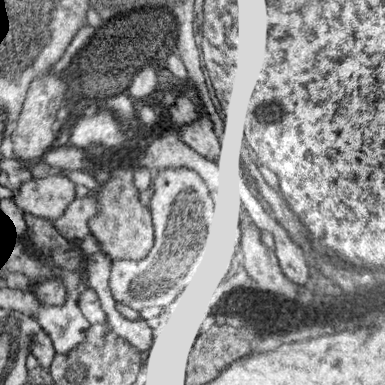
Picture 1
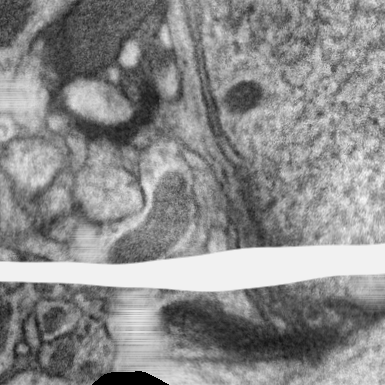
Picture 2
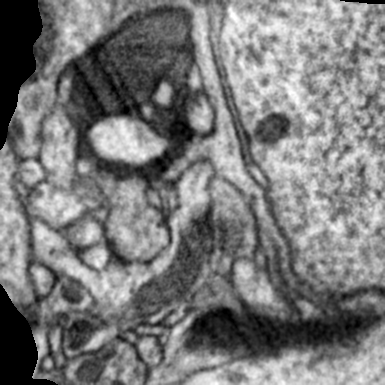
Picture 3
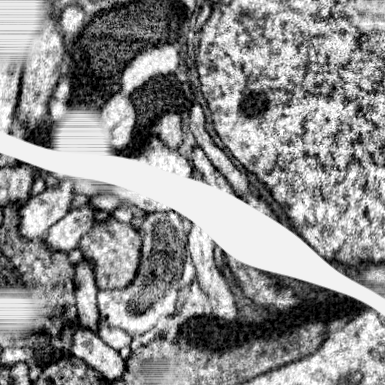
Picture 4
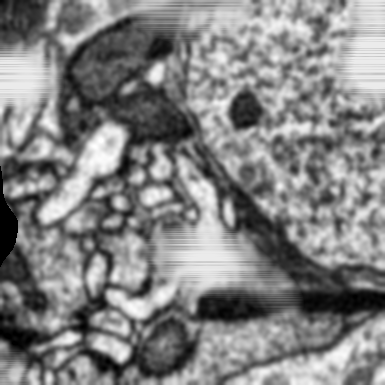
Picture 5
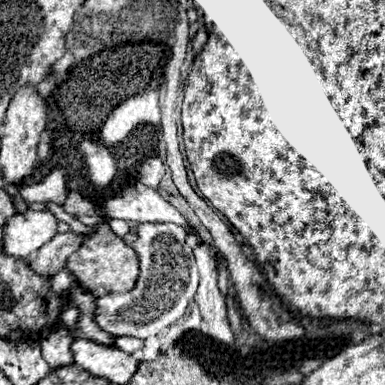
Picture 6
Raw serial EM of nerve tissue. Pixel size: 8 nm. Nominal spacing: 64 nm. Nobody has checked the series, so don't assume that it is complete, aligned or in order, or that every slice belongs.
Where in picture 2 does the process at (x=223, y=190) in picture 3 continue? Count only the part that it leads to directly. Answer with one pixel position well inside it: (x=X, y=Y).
(x=212, y=215)

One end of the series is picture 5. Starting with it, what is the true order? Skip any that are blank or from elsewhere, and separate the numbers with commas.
5, 4, 6, 1, 2, 3

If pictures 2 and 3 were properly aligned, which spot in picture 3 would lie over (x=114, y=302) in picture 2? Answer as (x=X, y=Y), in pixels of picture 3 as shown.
(x=143, y=323)

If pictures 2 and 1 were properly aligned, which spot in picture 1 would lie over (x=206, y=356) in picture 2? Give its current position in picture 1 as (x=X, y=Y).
(x=245, y=352)

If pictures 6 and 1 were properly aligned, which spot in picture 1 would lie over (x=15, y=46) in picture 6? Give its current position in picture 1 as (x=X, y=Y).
(x=40, y=13)

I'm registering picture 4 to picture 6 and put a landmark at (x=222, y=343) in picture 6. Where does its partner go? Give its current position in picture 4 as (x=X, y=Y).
(x=229, y=327)

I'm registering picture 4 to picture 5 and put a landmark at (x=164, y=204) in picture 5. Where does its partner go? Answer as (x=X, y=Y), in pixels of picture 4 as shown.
(x=159, y=211)

